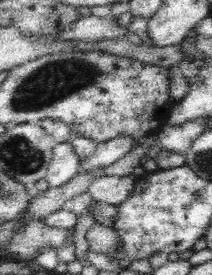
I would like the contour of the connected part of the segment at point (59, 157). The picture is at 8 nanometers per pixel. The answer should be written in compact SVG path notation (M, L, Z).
M70 140L55 145L52 161L50 161L49 170L45 177L49 188L60 187L78 173L81 161L73 149L74 146Z

